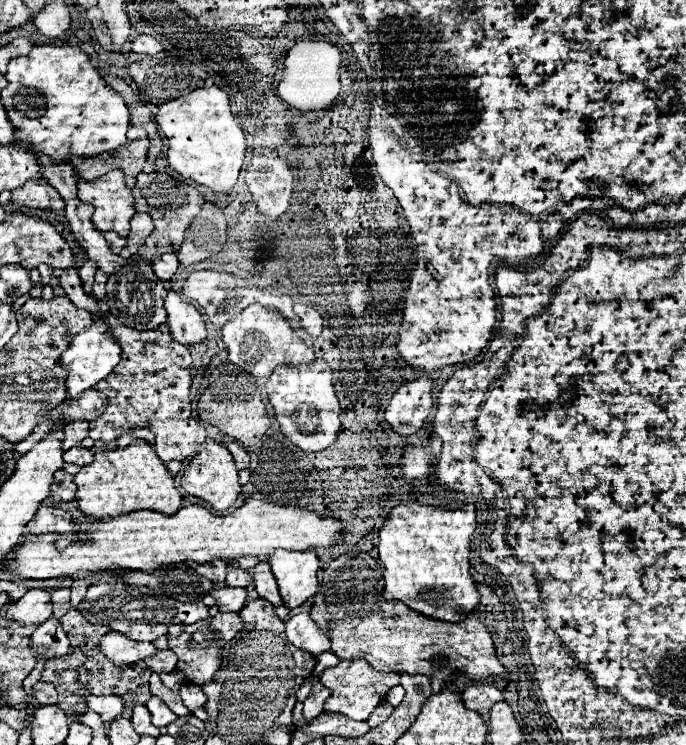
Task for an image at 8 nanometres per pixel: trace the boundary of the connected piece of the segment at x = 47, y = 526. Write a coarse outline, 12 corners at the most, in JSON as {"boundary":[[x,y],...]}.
{"boundary":[[40,505],[26,533],[54,533],[58,551],[74,541],[76,523],[60,507]]}

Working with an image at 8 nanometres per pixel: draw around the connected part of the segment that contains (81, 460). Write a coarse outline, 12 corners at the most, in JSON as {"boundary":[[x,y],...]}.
{"boundary":[[76,445],[64,453],[66,463],[80,467],[94,459],[92,449]]}

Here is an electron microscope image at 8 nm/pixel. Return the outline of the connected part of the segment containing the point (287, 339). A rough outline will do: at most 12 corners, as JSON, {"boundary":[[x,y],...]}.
{"boundary":[[252,303],[222,329],[230,357],[270,377],[316,359],[282,313]]}

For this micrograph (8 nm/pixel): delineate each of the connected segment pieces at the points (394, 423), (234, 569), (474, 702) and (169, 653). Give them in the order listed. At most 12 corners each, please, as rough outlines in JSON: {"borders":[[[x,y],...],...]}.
{"borders":[[[430,377],[404,381],[384,419],[396,433],[424,425],[434,405]],[[228,561],[226,583],[232,587],[248,587],[250,571]],[[474,683],[462,693],[468,709],[486,715],[504,695],[494,683]],[[162,649],[144,659],[156,673],[176,669],[176,653]]]}

